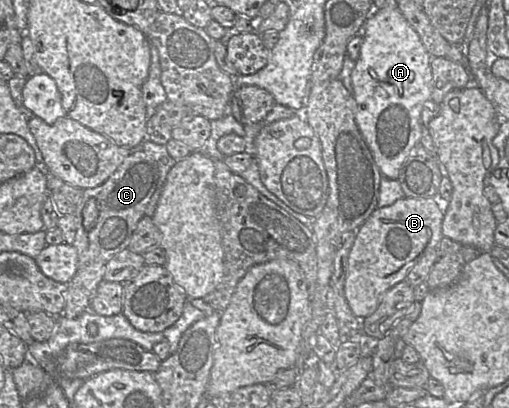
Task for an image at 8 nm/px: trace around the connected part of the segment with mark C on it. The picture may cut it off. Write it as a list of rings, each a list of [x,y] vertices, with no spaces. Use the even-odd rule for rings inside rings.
[[[139,150],[128,155],[117,170],[101,185],[83,189],[82,198],[76,206],[76,235],[73,245],[78,253],[75,276],[67,284],[63,315],[74,319],[87,310],[99,284],[104,280],[109,260],[127,249],[137,223],[145,215],[145,209],[158,187],[160,169],[157,160],[148,152]],[[95,198],[99,210],[97,223],[91,230],[83,226],[83,208],[87,201]]]

